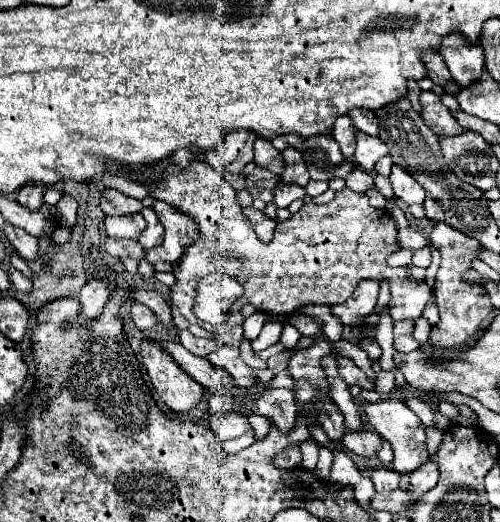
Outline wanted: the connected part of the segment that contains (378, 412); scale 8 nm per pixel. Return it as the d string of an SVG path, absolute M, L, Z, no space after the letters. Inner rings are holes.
M383 399L379 403L367 403L365 405L365 415L369 419L369 423L375 427L375 431L387 439L393 447L395 459L393 459L393 471L395 473L411 473L415 471L419 465L423 465L425 461L429 461L427 455L427 435L425 435L425 425L415 415L403 401L395 401L395 399Z

